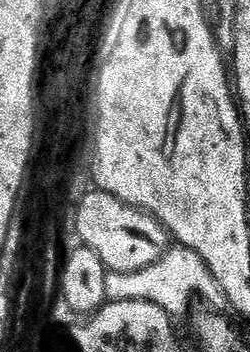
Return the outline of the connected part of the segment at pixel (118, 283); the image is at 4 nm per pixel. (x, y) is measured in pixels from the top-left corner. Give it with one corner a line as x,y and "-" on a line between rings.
170,247
151,267
143,267
143,271
130,273
110,273
107,275
107,298
111,301
146,301
163,307
170,315
188,314
194,308
193,300
213,301
222,296
219,283
215,283
215,275
195,255
195,251
184,247

